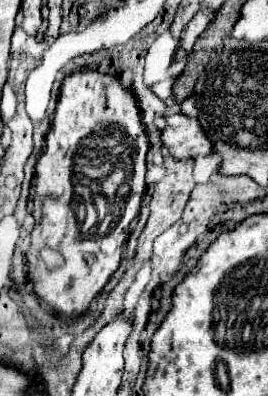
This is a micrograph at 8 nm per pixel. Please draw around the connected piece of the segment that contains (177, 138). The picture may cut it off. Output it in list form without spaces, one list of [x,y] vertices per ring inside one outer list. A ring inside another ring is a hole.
[[[181,113],[167,117],[167,125],[161,129],[161,141],[175,159],[191,159],[211,153],[209,139],[205,139],[197,119]]]

